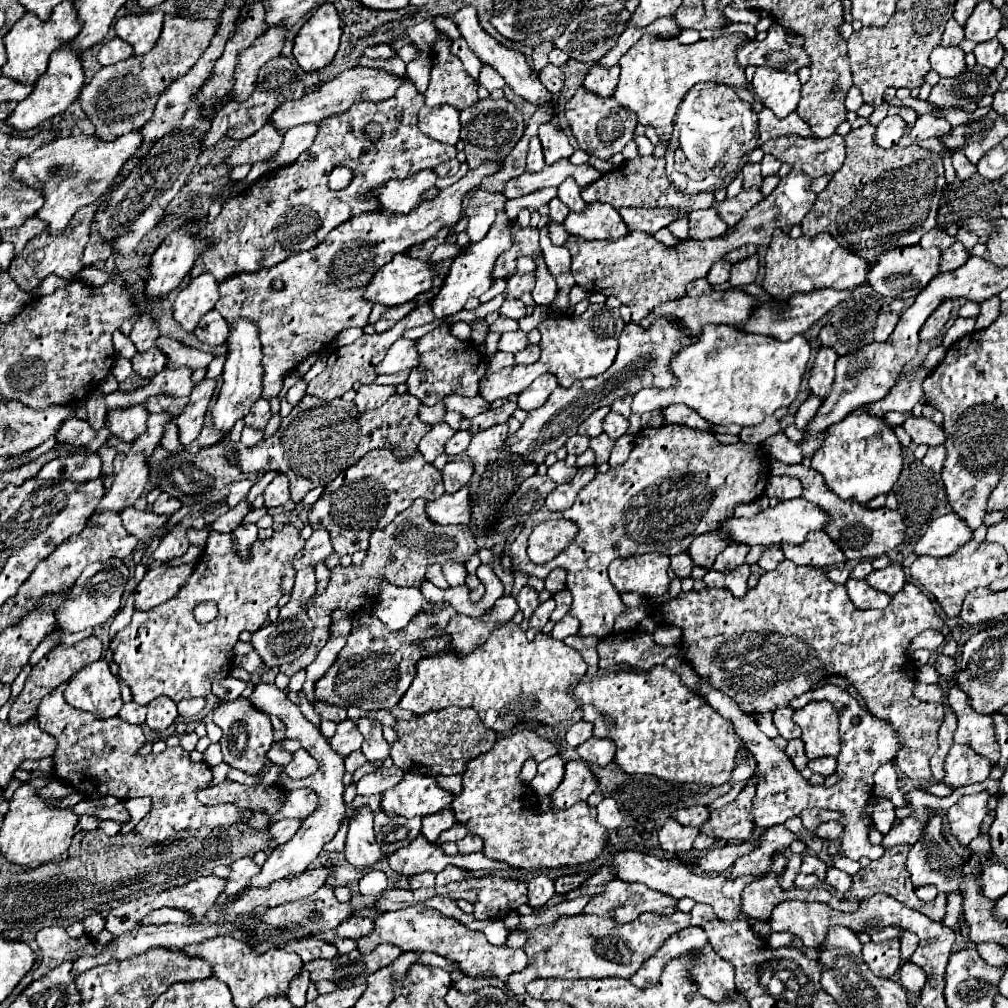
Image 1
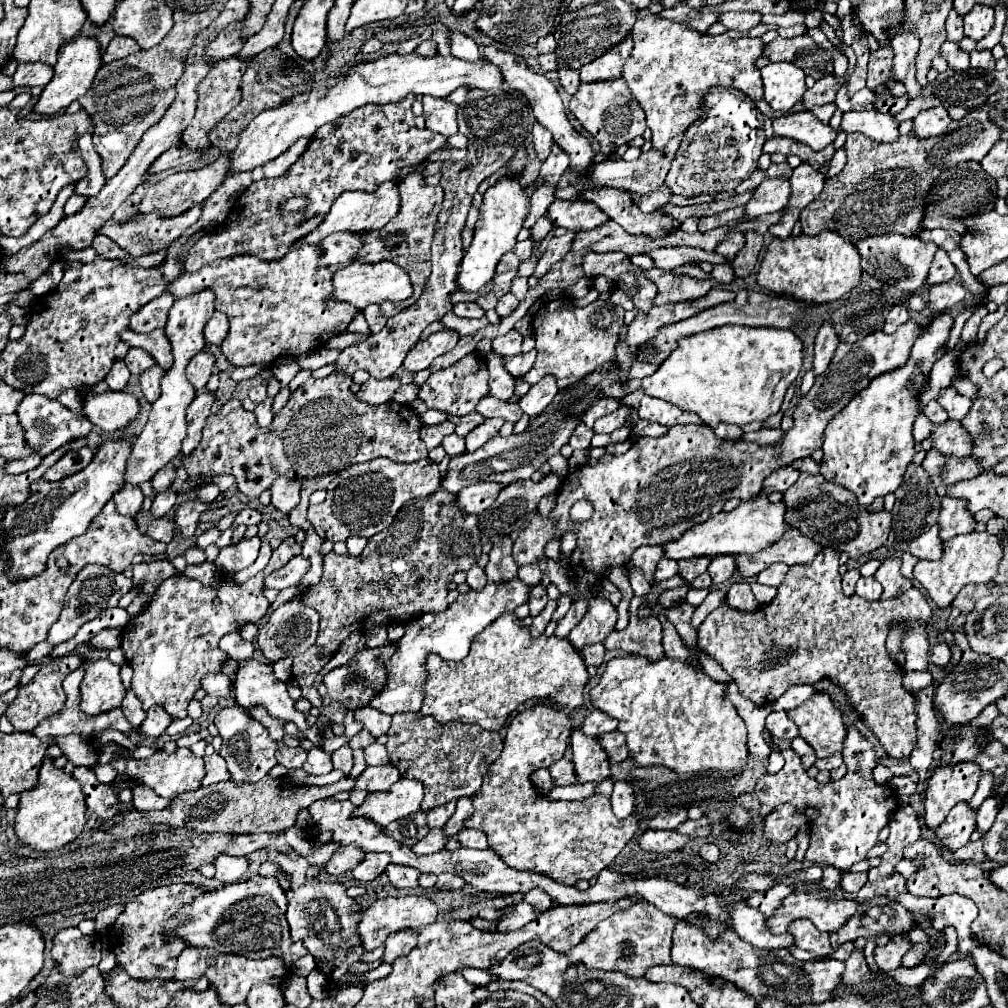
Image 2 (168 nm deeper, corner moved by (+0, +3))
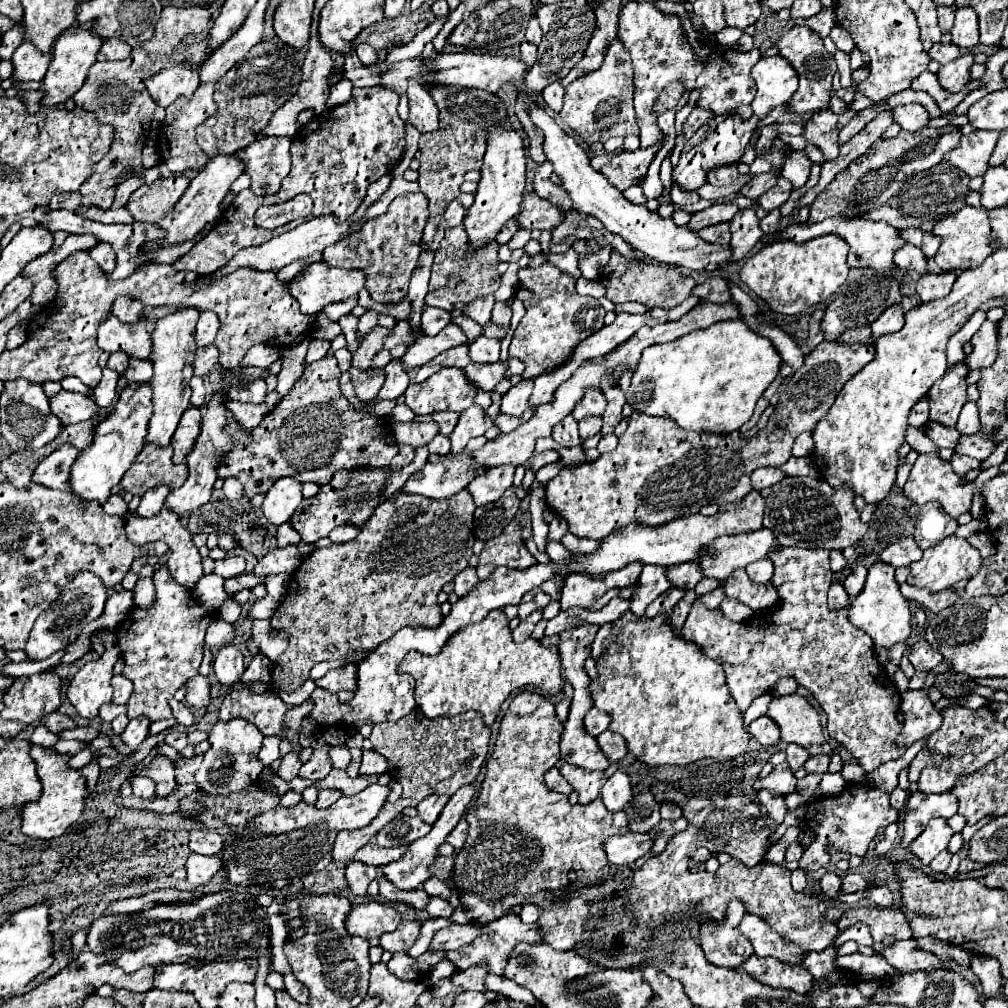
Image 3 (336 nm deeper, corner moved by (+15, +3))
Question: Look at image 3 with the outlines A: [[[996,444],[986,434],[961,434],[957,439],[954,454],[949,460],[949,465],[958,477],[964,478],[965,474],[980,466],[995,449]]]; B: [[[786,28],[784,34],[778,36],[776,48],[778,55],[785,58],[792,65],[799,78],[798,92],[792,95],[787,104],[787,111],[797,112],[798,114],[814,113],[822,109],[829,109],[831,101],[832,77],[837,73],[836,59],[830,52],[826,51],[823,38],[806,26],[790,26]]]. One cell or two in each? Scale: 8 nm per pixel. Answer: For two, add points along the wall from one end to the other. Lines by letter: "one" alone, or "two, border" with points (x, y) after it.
A: two, border (954, 453), (973, 457), (979, 462)
B: one

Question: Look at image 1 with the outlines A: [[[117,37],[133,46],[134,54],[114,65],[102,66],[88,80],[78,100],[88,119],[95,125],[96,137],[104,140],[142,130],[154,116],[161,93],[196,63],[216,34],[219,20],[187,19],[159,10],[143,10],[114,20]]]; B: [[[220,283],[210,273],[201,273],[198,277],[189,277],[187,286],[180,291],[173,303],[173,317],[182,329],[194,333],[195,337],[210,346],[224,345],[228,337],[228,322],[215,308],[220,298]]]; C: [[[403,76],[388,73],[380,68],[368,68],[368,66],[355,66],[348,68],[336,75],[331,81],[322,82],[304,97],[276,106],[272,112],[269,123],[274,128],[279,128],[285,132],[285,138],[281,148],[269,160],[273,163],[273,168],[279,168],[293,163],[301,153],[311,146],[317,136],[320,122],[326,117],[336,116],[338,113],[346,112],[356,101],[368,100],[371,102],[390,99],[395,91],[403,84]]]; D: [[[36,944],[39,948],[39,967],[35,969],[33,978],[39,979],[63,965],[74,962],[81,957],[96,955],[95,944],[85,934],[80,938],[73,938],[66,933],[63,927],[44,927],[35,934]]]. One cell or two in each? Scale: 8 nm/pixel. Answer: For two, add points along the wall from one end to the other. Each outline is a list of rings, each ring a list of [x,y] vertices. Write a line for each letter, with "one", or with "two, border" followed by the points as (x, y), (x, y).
A: two, border (164, 14), (160, 34), (154, 45), (144, 54), (133, 54)
B: two, border (213, 308), (198, 321), (191, 331)
C: two, border (319, 122), (308, 121), (296, 124), (285, 132)
D: one

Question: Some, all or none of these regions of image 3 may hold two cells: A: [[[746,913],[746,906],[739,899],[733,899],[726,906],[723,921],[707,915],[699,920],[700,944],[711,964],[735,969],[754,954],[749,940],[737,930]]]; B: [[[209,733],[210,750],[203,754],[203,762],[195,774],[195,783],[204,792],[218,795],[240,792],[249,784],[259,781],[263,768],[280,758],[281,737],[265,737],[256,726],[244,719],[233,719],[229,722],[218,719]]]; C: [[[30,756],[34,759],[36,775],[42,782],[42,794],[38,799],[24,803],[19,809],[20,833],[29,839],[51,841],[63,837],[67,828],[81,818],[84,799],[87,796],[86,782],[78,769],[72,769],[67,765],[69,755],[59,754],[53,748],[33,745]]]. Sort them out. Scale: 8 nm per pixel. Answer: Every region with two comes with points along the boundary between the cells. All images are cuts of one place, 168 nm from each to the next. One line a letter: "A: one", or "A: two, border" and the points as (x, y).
A: one
B: two, border (264, 736), (258, 757), (265, 765)
C: one

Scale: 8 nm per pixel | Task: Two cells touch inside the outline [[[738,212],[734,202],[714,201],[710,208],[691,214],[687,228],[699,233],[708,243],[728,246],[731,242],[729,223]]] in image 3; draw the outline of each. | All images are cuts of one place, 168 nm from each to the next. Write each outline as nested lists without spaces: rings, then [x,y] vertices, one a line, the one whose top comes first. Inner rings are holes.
[[[714,201],[710,208],[691,214],[687,228],[699,233],[699,230],[712,224],[730,223],[738,212],[739,208],[734,202]]]
[[[722,222],[721,224],[712,224],[699,230],[700,238],[704,241],[720,246],[728,246],[731,242],[731,232],[729,223]]]

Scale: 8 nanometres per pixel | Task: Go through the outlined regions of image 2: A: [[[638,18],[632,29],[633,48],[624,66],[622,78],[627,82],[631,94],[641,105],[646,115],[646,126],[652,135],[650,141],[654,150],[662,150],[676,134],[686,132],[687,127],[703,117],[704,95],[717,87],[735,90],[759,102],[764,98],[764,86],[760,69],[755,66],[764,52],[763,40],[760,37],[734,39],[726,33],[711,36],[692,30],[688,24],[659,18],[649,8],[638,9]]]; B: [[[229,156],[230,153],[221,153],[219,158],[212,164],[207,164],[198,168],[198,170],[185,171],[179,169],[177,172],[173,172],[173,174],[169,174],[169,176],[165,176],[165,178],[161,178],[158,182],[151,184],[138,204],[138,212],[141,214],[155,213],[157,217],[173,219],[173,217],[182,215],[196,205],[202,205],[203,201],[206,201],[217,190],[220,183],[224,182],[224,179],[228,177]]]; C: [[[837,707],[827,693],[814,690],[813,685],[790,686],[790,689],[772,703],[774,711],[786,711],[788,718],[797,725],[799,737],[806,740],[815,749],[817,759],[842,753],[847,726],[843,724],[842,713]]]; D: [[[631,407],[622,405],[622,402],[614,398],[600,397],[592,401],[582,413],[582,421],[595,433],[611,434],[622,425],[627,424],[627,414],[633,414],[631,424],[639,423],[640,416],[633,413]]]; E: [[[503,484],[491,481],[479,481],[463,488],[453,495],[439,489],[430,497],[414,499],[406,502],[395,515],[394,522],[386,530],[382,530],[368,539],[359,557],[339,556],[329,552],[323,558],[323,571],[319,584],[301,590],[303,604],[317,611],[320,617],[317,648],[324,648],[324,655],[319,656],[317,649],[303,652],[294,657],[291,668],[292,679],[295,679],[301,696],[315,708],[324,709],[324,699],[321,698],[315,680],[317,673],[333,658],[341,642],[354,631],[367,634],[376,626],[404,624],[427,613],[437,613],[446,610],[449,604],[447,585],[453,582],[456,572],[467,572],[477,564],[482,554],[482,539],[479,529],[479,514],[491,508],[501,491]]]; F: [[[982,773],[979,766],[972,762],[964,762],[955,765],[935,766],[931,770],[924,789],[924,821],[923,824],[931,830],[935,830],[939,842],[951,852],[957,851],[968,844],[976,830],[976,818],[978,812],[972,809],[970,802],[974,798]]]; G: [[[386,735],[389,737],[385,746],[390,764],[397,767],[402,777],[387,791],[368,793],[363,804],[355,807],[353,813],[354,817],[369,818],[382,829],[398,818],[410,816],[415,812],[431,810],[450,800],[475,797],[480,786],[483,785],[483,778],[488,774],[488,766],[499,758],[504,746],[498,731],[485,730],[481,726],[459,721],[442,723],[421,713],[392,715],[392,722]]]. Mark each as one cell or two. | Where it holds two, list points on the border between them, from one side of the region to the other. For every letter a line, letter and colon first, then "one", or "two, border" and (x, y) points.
A: one
B: one
C: two, border (815, 690), (805, 701), (790, 707), (786, 711)
D: two, border (621, 406), (599, 417), (592, 425), (592, 428)
E: two, border (456, 495), (454, 504), (458, 508), (463, 512), (477, 515)
F: two, border (969, 803), (962, 801), (957, 803), (934, 829)
G: two, border (402, 777), (417, 779), (422, 784), (424, 798), (421, 801), (420, 810)

